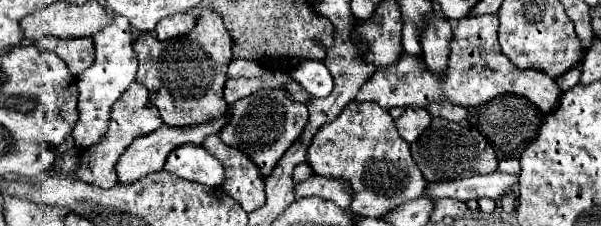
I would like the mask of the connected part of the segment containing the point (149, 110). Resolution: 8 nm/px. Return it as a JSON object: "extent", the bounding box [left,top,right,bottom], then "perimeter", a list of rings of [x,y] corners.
{"extent":[77,83,163,189],"perimeter":[[[131,83],[129,89],[121,95],[121,99],[111,109],[111,125],[109,125],[109,131],[105,133],[105,141],[101,141],[99,145],[93,145],[87,151],[81,151],[81,165],[77,169],[77,177],[83,179],[85,183],[91,183],[91,185],[97,185],[97,187],[103,187],[103,189],[109,189],[109,187],[117,185],[115,163],[117,163],[119,155],[123,153],[123,149],[129,147],[129,143],[133,139],[137,139],[141,135],[147,135],[161,125],[163,125],[163,121],[159,117],[159,111],[149,101],[145,87],[141,87],[141,83]]]}

